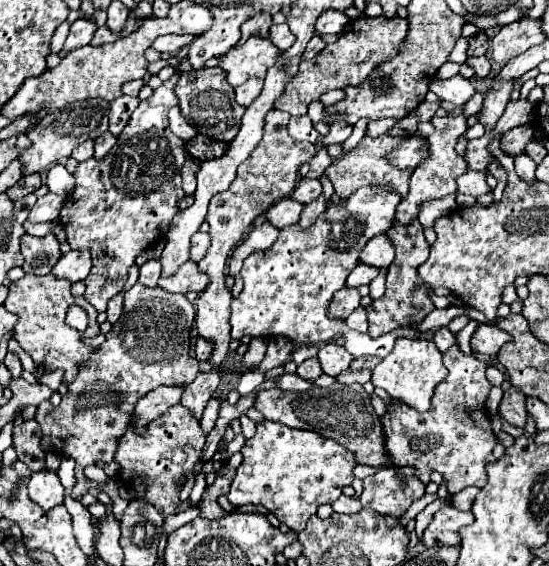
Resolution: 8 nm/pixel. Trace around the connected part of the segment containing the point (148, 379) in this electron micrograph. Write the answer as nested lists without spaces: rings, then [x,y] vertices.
[[[135,283],[125,293],[125,309],[123,315],[113,323],[113,329],[105,335],[105,343],[99,347],[97,353],[91,355],[87,363],[81,365],[77,379],[68,386],[67,397],[61,401],[59,407],[53,407],[51,403],[41,403],[35,413],[35,421],[41,425],[43,440],[41,446],[45,453],[54,451],[64,457],[75,459],[75,485],[71,495],[77,499],[85,495],[95,483],[85,477],[83,469],[87,465],[99,463],[99,461],[111,461],[117,439],[123,435],[127,421],[131,419],[135,403],[153,391],[159,385],[189,385],[197,371],[209,371],[211,363],[197,363],[189,357],[189,331],[195,318],[194,306],[185,299],[185,295],[163,291],[161,287],[149,289],[141,283]]]

